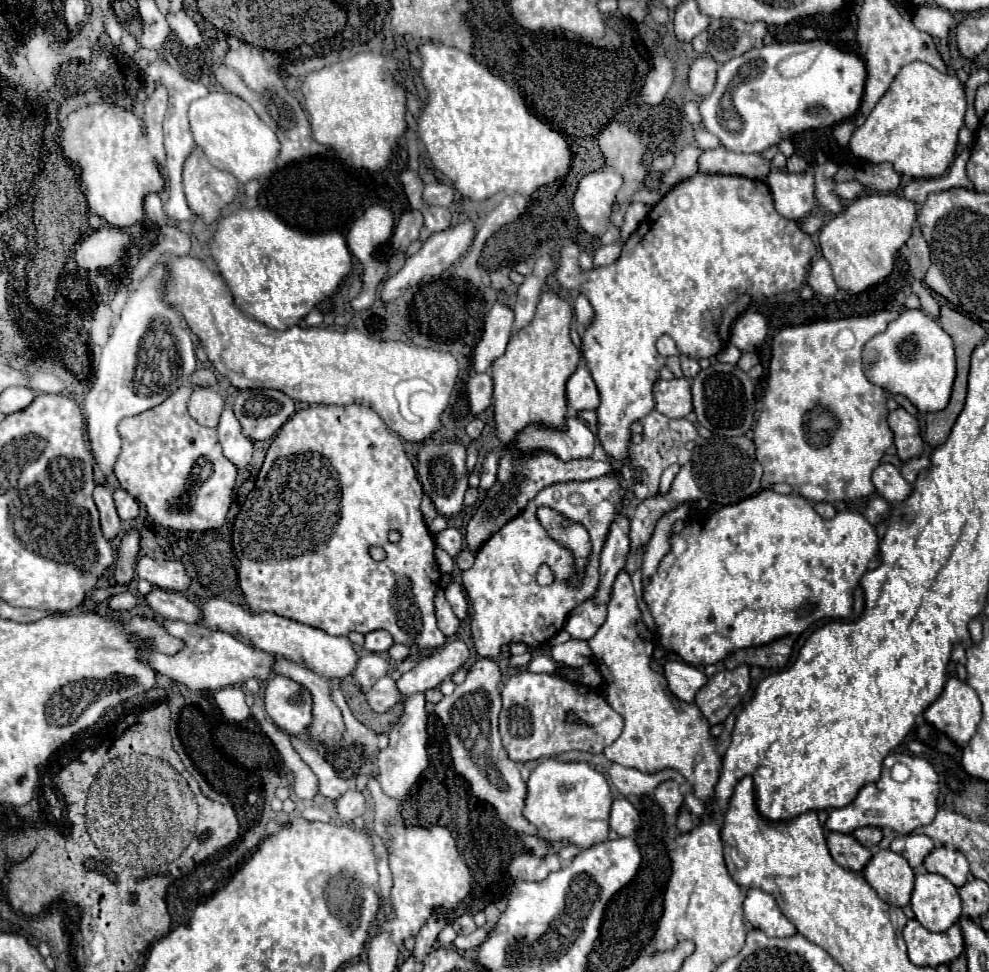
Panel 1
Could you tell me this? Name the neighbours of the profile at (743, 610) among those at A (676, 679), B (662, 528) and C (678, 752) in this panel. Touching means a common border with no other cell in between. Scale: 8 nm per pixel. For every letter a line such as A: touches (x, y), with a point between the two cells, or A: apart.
A: touches (691, 664)
B: touches (661, 559)
C: touches (657, 635)

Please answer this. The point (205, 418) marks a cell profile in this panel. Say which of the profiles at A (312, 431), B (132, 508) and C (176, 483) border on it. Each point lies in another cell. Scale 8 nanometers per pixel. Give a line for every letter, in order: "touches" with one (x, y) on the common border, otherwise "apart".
A: apart
B: apart
C: touches (192, 416)

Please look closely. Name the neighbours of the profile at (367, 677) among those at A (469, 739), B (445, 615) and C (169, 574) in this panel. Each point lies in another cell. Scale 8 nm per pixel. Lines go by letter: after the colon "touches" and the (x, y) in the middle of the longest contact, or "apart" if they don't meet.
A: apart
B: apart
C: apart

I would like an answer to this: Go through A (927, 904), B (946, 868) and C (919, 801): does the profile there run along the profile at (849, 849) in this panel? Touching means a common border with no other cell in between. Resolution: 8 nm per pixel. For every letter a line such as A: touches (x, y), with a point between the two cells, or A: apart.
A: apart
B: apart
C: touches (839, 832)

